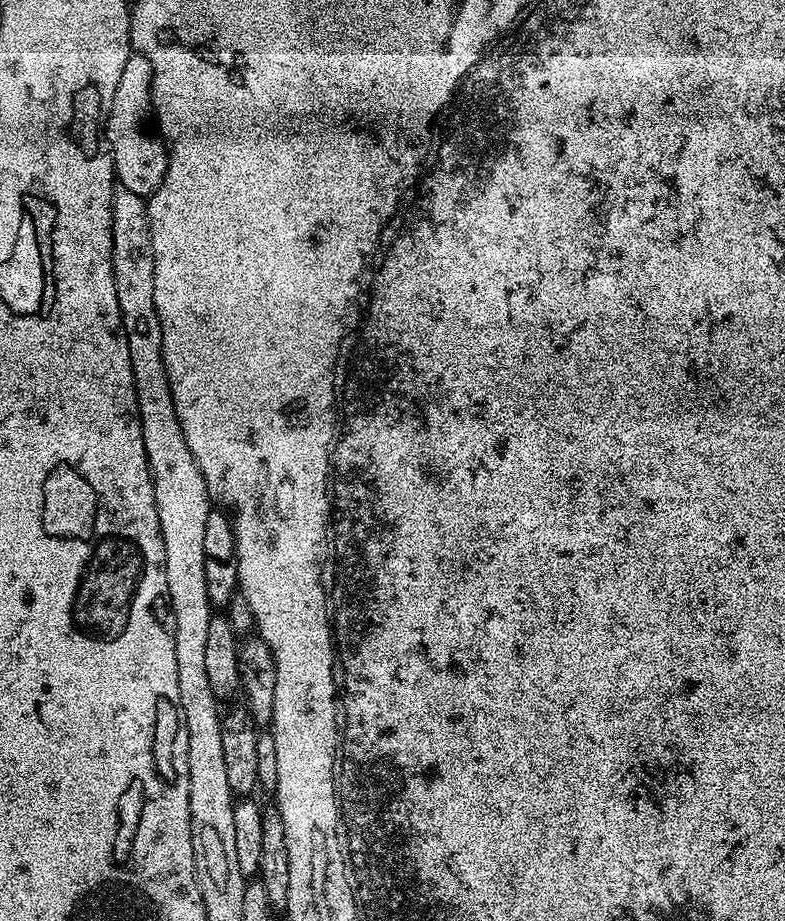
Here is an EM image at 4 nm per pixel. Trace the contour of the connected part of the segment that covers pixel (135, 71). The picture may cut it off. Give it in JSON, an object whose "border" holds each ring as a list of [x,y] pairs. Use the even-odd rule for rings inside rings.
{"border":[[[140,53],[128,56],[104,122],[105,140],[112,153],[113,173],[117,181],[134,194],[145,198],[161,185],[168,169],[167,147],[157,135],[152,136],[146,132],[146,126],[152,118],[152,84],[150,62]]]}

